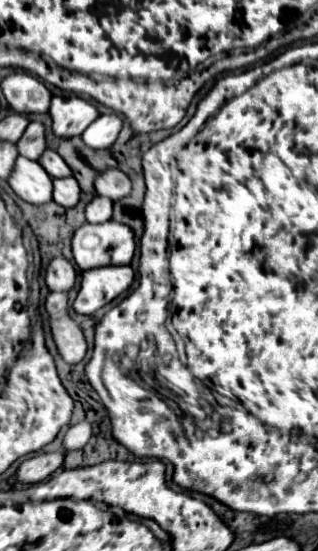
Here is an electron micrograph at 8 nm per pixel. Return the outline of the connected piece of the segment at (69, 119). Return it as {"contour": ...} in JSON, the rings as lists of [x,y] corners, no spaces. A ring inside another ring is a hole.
{"contour":[[[65,95],[65,97],[53,97],[49,105],[49,115],[51,115],[51,129],[57,137],[79,137],[97,117],[97,109],[77,97],[77,95]]]}

